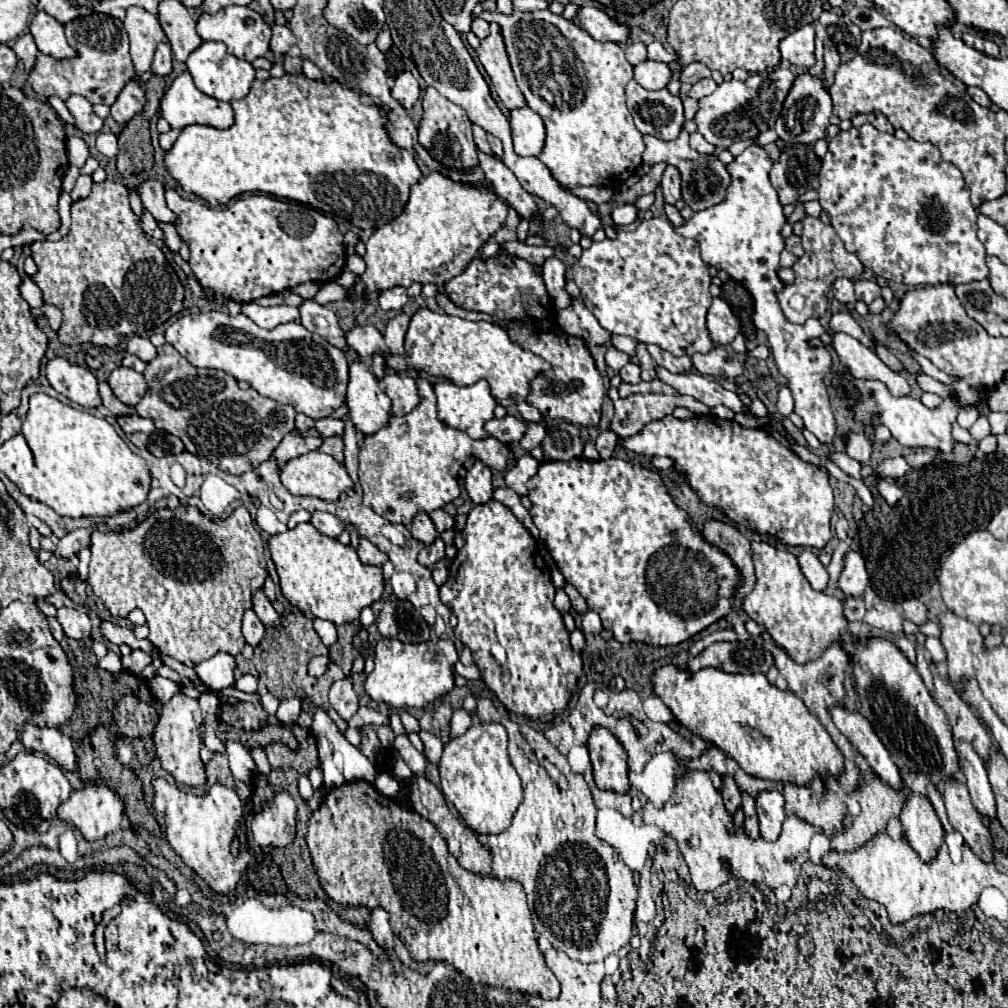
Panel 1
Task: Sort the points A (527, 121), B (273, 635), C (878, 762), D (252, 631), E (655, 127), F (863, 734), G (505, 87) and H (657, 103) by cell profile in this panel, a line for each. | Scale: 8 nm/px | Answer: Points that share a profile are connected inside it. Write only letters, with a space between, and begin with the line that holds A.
A
B
C F
D
E H
G

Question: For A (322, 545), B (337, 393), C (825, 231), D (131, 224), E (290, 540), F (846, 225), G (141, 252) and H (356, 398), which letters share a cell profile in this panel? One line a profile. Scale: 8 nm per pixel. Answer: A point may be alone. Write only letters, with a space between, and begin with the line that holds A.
A E
B
C
D G
F
H

